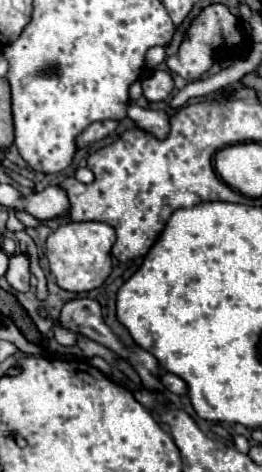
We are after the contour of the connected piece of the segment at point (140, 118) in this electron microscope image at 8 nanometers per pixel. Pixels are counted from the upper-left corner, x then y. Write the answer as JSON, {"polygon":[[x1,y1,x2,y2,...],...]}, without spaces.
{"polygon":[[129,102,127,116,133,118,135,124,141,126,141,130,153,134,160,140,169,134,169,116,165,111,139,108,135,102]]}

